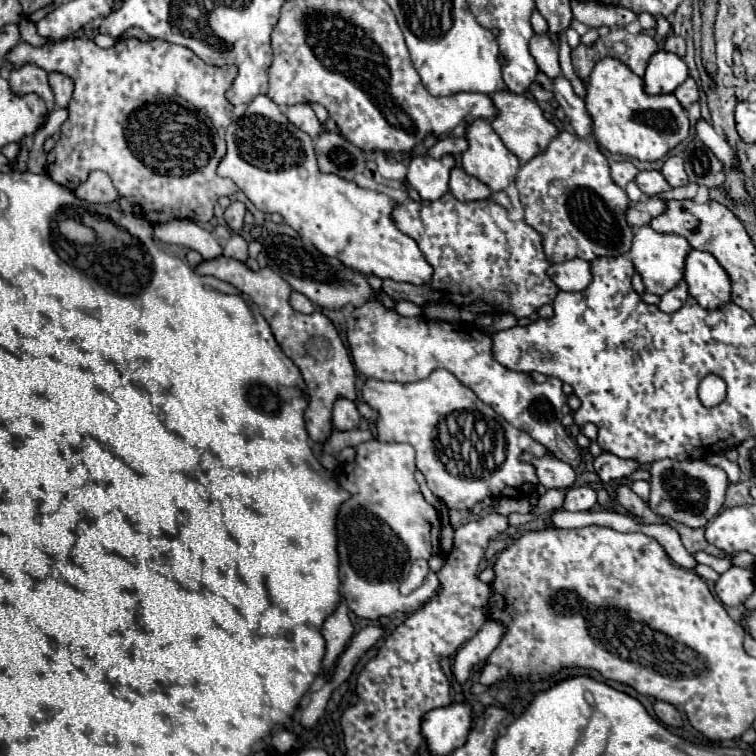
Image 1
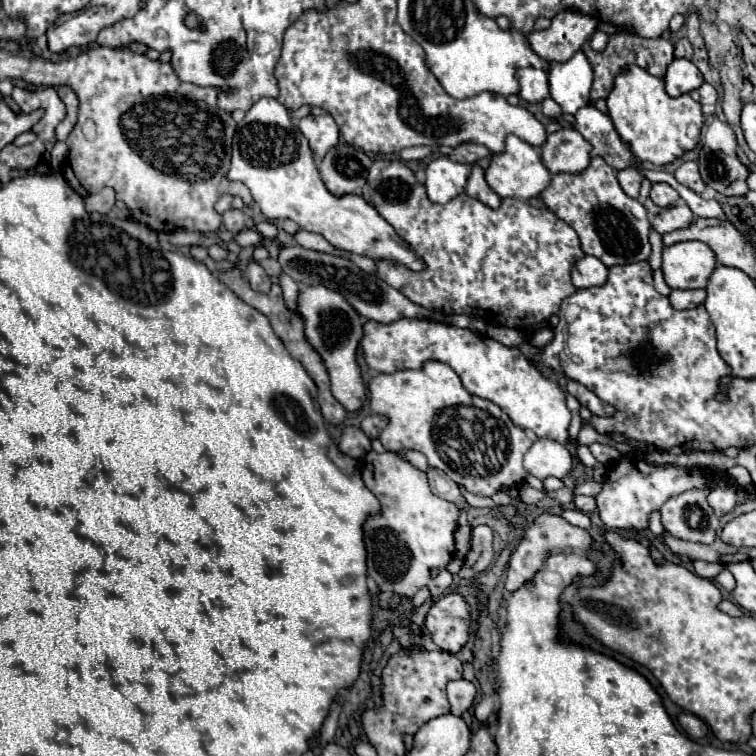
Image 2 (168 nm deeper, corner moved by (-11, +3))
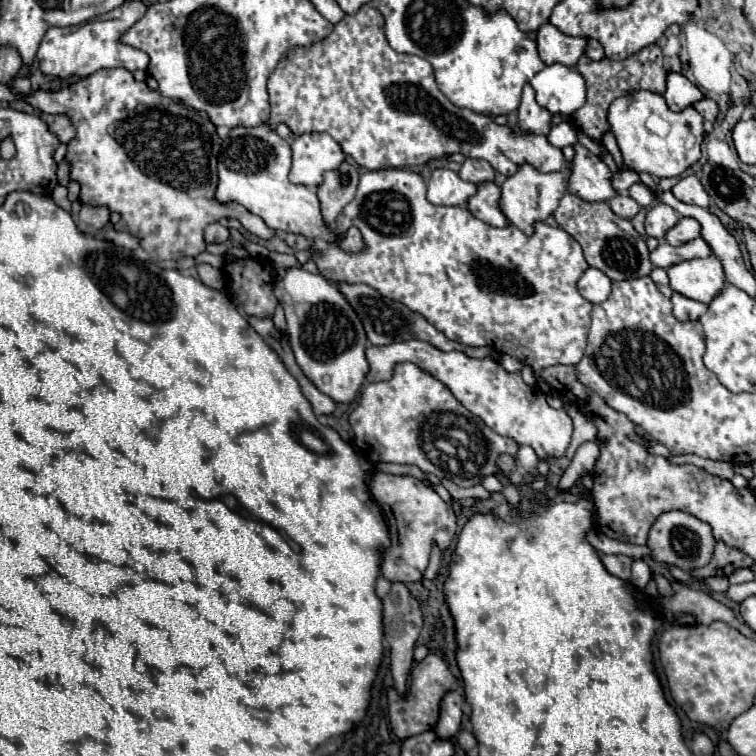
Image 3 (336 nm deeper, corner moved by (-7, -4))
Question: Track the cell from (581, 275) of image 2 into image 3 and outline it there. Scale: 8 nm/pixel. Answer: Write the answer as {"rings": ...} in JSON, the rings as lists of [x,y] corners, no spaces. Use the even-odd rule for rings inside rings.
{"rings":[[[588,268],[578,280],[580,294],[592,304],[604,302],[610,296],[610,286],[612,286],[612,280],[602,270],[596,270],[596,268]]]}

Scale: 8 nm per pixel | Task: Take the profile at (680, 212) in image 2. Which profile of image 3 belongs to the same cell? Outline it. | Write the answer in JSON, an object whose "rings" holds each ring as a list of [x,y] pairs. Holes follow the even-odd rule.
{"rings":[[[682,218],[672,230],[668,230],[668,236],[666,236],[666,242],[670,246],[680,246],[680,244],[686,244],[690,240],[696,240],[700,236],[700,230],[702,226],[694,220],[694,218]]]}

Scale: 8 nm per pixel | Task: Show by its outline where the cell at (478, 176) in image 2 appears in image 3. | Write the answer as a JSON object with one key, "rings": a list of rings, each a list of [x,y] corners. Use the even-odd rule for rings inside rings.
{"rings":[[[480,184],[476,196],[472,196],[472,200],[468,200],[468,210],[482,222],[496,226],[496,228],[504,228],[508,226],[508,218],[504,216],[504,212],[500,210],[500,188],[496,184]]]}

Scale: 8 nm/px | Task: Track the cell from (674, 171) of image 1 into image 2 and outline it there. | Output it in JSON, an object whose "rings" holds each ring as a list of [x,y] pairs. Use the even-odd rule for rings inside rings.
{"rings":[[[684,161],[684,163],[676,169],[674,177],[678,179],[678,183],[686,185],[688,189],[692,189],[692,191],[696,191],[696,193],[704,191],[704,181],[702,181],[702,177],[700,177],[700,171],[698,171],[696,161]]]}

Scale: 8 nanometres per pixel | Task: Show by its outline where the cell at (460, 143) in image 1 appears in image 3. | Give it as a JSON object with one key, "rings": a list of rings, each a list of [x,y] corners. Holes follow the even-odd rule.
{"rings":[[[468,158],[462,164],[462,168],[460,168],[460,176],[464,176],[464,180],[468,180],[468,182],[472,182],[472,184],[478,186],[478,184],[494,180],[494,168],[486,160]]]}

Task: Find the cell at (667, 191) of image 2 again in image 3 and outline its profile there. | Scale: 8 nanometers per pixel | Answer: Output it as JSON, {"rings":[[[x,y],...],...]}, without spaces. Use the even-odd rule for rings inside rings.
{"rings":[[[662,202],[654,204],[648,210],[648,214],[646,214],[646,234],[652,236],[652,238],[656,238],[656,240],[660,240],[660,242],[664,240],[666,232],[672,226],[676,226],[676,224],[678,224],[676,212],[670,206],[662,204]]]}

